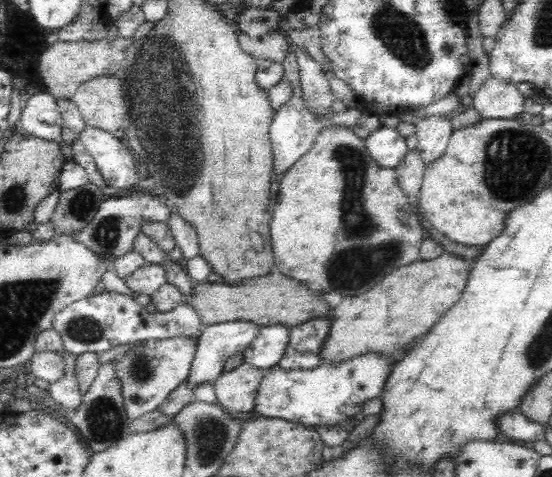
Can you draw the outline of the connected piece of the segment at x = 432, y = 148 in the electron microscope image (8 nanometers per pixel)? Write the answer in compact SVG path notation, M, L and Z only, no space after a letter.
M426 115L422 117L418 123L416 123L416 135L418 135L418 147L416 147L416 153L426 161L436 161L450 137L454 133L454 127L452 127L452 121L448 115Z

